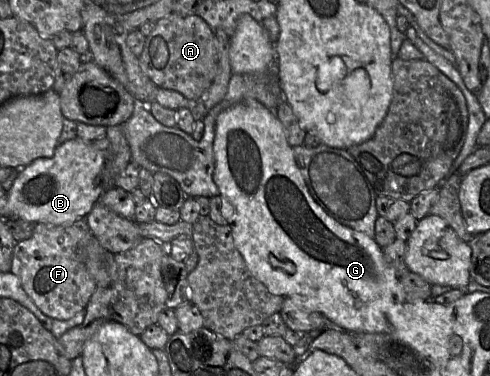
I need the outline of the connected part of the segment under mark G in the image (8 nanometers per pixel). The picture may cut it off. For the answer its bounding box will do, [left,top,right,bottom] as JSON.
[213,99,411,333]

